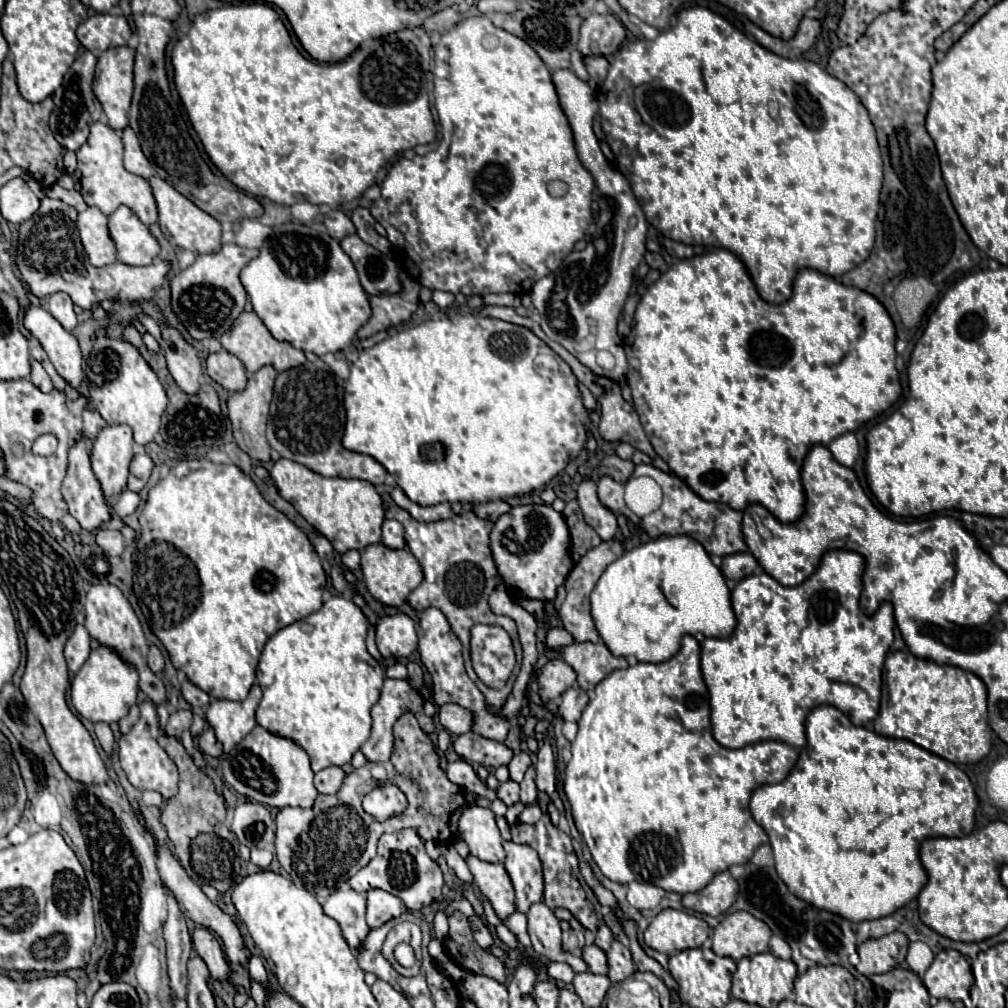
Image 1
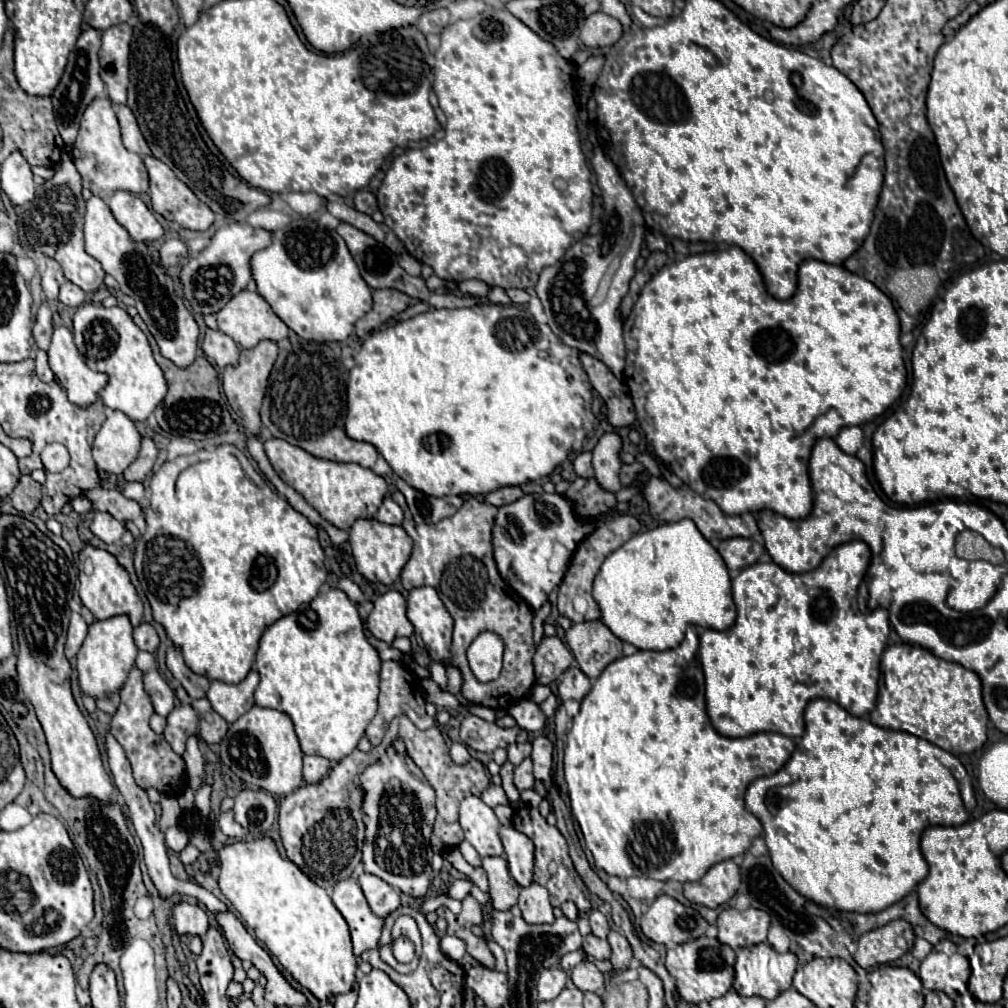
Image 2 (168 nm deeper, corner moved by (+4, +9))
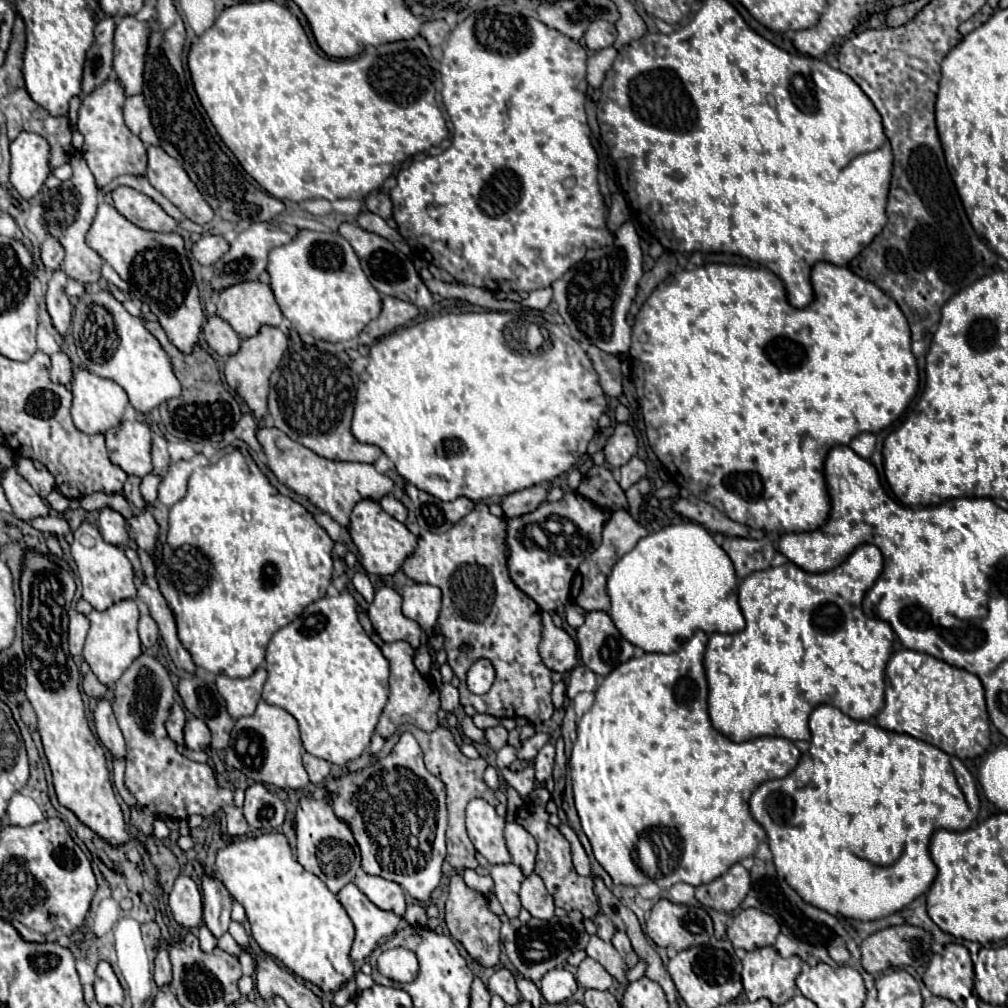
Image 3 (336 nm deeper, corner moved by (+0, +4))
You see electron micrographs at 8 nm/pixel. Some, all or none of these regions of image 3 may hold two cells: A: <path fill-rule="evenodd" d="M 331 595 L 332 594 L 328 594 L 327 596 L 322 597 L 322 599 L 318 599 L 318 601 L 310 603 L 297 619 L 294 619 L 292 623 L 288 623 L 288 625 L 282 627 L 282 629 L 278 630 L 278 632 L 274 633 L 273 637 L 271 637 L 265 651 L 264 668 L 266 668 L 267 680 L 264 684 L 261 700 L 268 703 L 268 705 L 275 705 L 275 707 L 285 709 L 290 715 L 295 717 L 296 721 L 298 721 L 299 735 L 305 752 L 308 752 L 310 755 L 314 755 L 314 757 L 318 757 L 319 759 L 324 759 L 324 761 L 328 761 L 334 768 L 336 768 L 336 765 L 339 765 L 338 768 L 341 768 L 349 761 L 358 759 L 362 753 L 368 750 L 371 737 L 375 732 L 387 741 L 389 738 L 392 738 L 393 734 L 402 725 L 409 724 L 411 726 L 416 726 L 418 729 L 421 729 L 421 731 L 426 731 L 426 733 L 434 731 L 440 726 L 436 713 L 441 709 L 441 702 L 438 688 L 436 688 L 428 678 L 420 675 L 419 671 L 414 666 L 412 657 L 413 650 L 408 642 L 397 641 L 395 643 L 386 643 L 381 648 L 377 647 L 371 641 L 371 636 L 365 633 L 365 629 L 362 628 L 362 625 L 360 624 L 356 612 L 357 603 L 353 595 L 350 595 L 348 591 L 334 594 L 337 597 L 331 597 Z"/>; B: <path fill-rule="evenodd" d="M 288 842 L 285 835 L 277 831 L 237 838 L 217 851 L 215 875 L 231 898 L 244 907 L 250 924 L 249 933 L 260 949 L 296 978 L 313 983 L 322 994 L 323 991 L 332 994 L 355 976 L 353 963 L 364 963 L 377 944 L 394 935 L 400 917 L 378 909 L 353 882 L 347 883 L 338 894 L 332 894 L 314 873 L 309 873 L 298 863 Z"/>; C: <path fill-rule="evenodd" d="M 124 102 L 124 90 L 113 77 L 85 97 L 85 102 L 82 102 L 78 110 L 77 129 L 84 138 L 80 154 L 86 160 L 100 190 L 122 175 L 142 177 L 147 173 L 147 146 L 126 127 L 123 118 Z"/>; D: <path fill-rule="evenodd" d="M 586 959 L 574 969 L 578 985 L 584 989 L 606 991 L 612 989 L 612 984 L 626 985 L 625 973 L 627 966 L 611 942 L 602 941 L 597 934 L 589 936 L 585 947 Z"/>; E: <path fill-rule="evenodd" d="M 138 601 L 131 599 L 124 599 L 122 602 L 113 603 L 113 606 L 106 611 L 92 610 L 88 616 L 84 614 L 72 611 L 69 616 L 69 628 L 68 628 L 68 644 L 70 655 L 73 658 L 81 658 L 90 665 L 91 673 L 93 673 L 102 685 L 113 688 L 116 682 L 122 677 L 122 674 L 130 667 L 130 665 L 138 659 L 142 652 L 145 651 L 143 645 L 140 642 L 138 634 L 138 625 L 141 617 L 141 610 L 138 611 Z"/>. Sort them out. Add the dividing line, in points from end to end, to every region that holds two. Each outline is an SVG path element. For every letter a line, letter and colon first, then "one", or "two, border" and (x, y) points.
A: two, border (381, 648), (380, 650), (388, 662), (388, 694), (387, 701), (375, 724), (375, 731)
B: two, border (335, 894), (353, 924), (354, 938), (350, 947), (349, 957), (354, 962)
C: one
D: two, border (586, 956), (593, 958), (616, 982)
E: two, border (87, 616), (89, 626), (84, 639), (81, 657)

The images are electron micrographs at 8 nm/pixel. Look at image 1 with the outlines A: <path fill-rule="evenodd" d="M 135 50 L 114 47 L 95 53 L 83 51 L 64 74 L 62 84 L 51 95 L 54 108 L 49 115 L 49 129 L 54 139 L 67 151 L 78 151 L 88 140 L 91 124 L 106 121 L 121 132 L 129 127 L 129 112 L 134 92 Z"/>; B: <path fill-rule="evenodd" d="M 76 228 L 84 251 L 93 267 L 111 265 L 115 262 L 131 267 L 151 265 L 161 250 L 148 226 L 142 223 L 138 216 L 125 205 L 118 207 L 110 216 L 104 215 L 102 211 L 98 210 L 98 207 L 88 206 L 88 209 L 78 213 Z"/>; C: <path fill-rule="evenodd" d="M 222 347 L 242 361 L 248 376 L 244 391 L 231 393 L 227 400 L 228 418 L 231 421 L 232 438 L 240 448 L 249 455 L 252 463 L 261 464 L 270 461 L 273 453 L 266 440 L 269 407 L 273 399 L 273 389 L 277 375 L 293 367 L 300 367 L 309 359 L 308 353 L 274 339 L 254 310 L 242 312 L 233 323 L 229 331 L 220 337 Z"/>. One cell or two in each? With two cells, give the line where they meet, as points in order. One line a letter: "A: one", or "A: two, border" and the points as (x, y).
A: two, border (98, 53), (92, 77), (92, 92), (102, 109), (104, 118)
B: two, border (107, 216), (107, 231), (113, 242), (117, 261)
C: two, border (249, 374), (264, 365), (269, 365), (278, 374)

